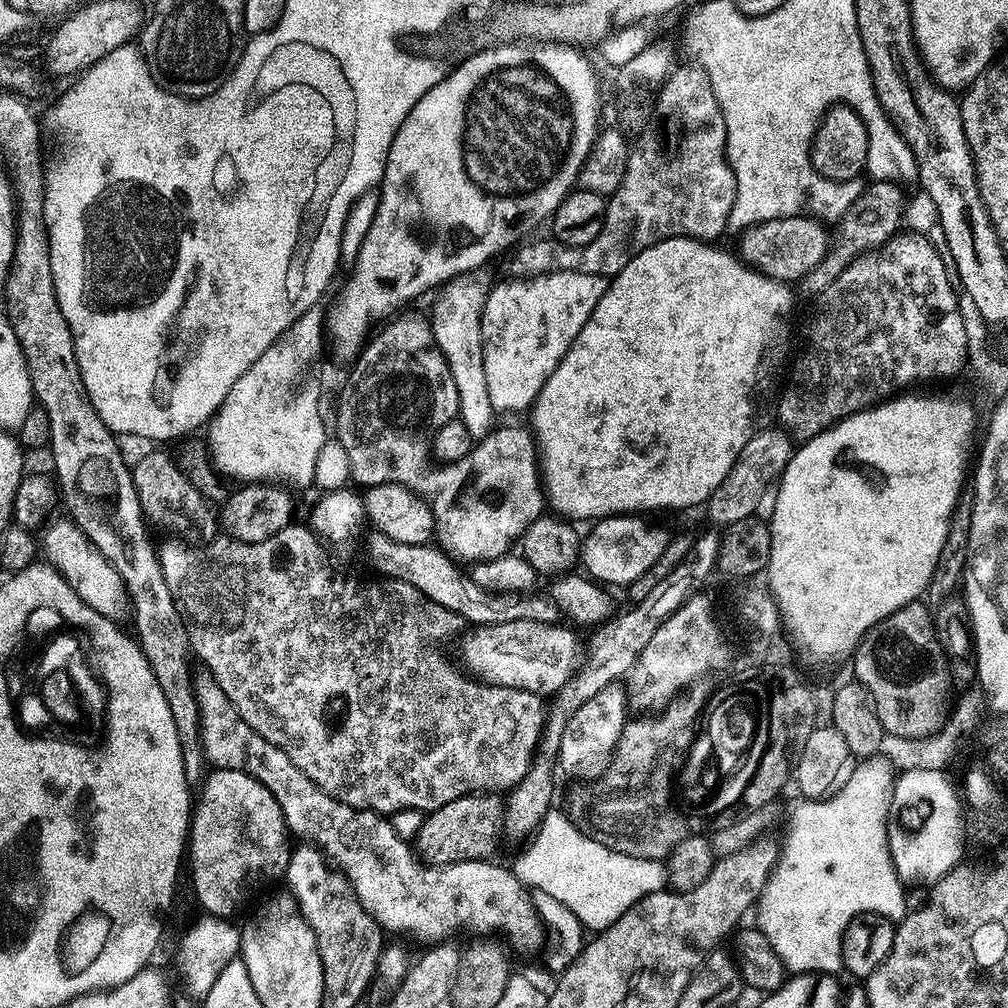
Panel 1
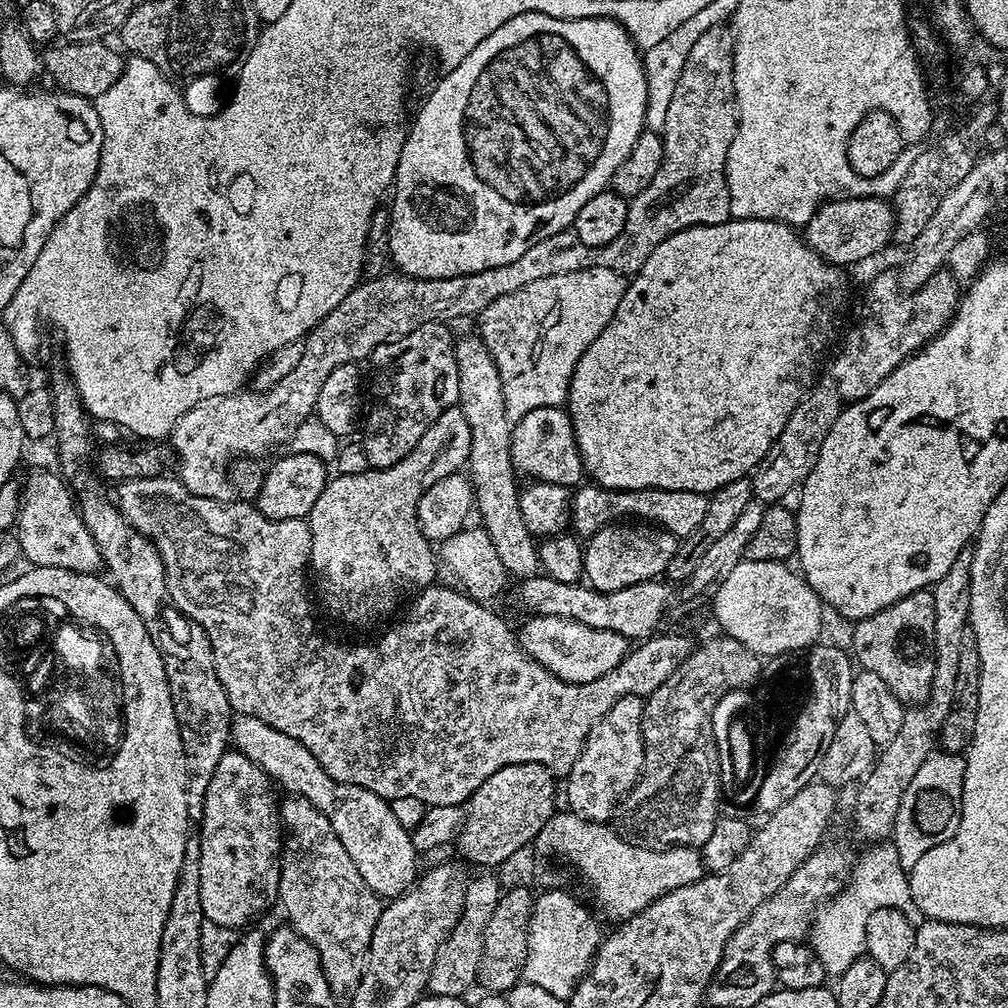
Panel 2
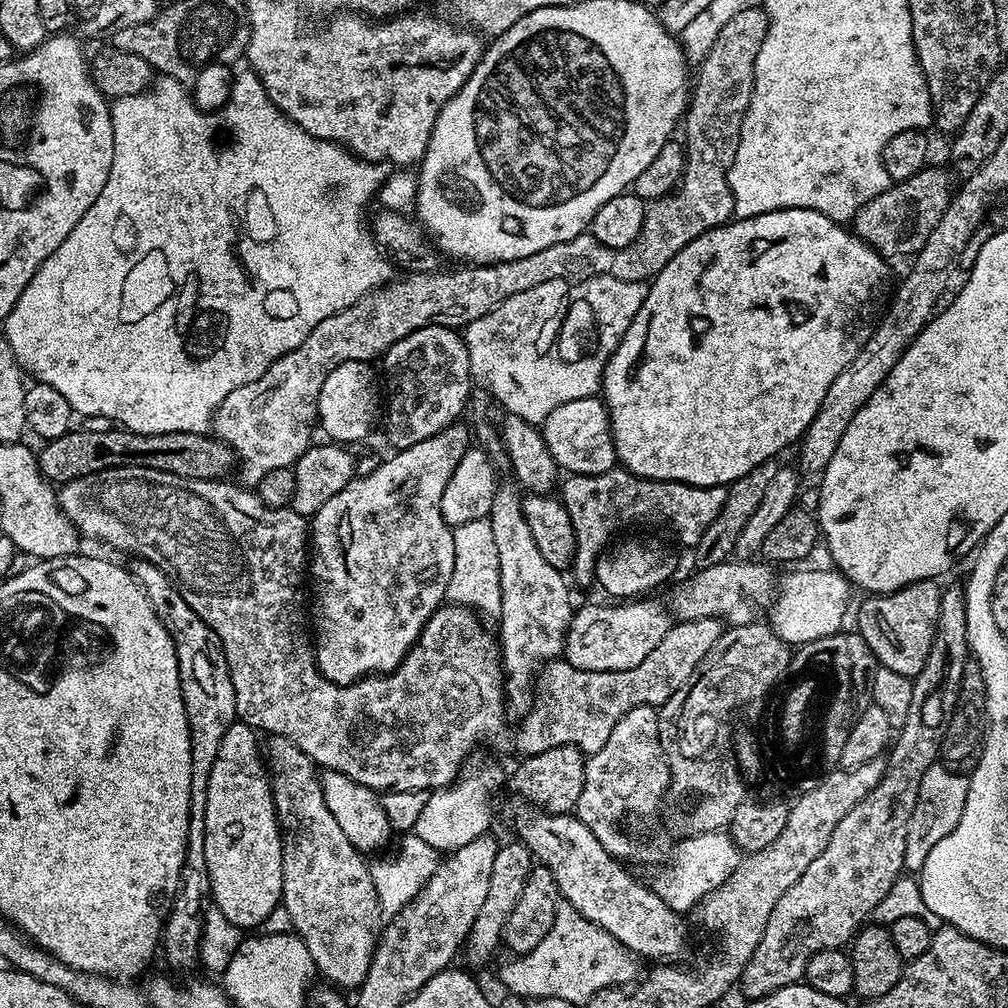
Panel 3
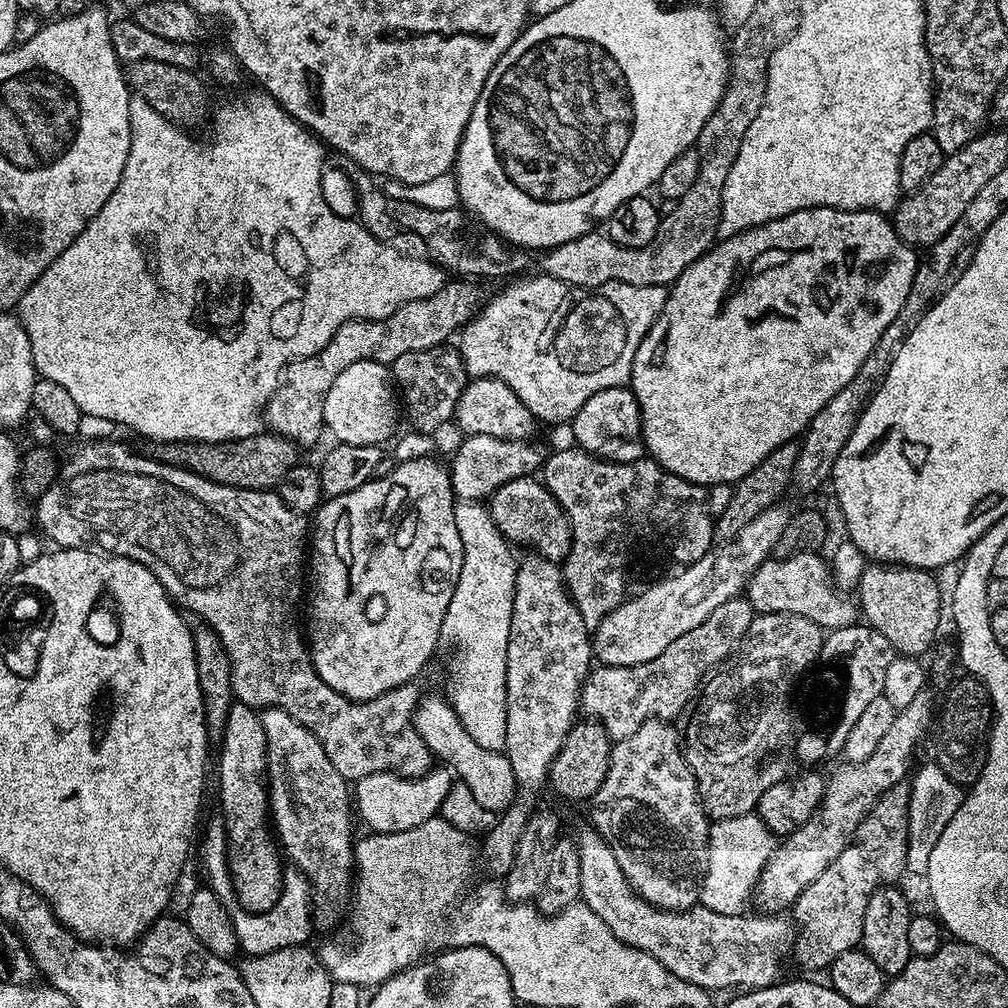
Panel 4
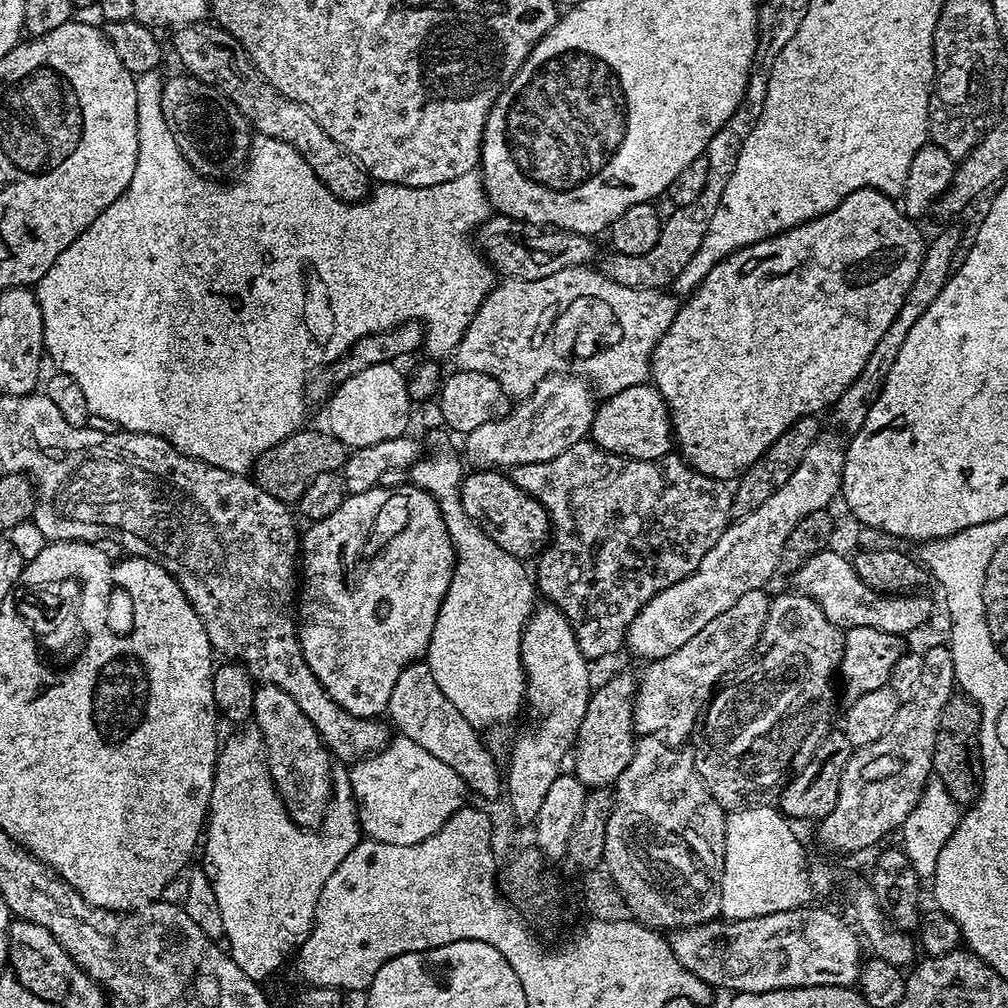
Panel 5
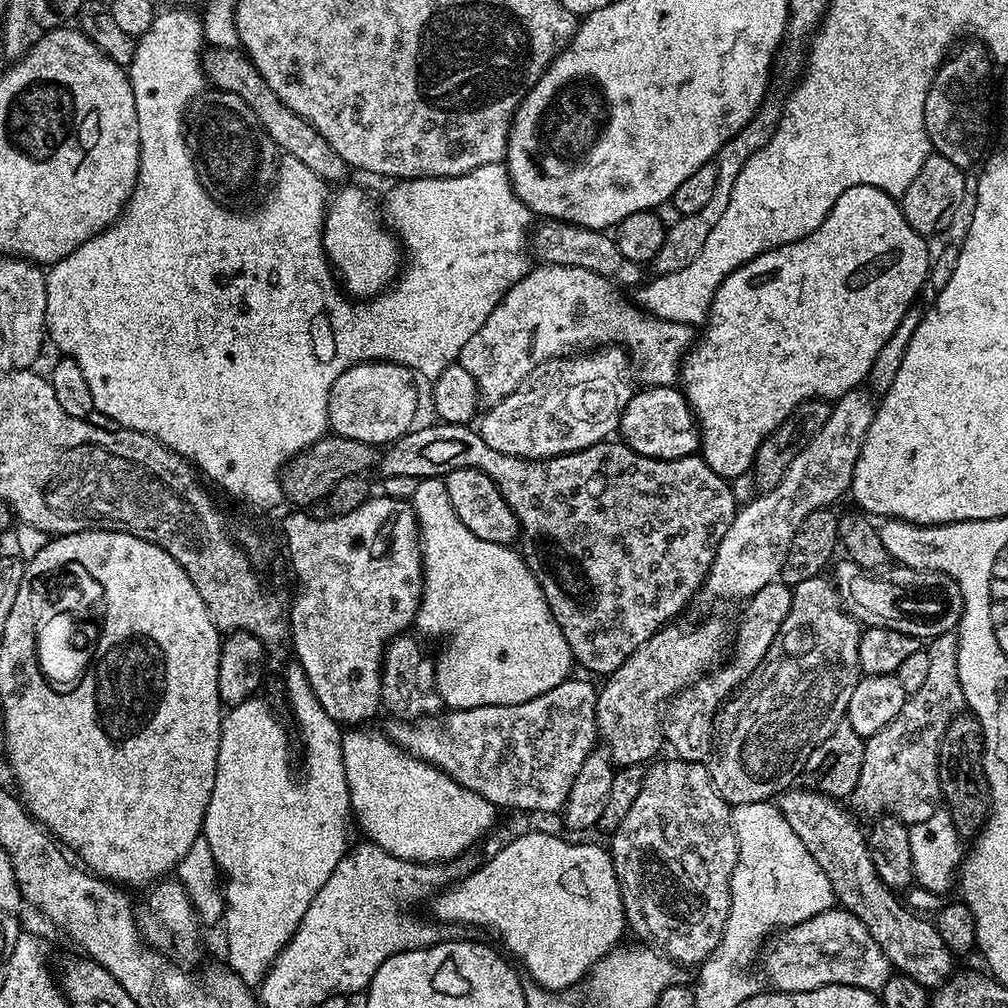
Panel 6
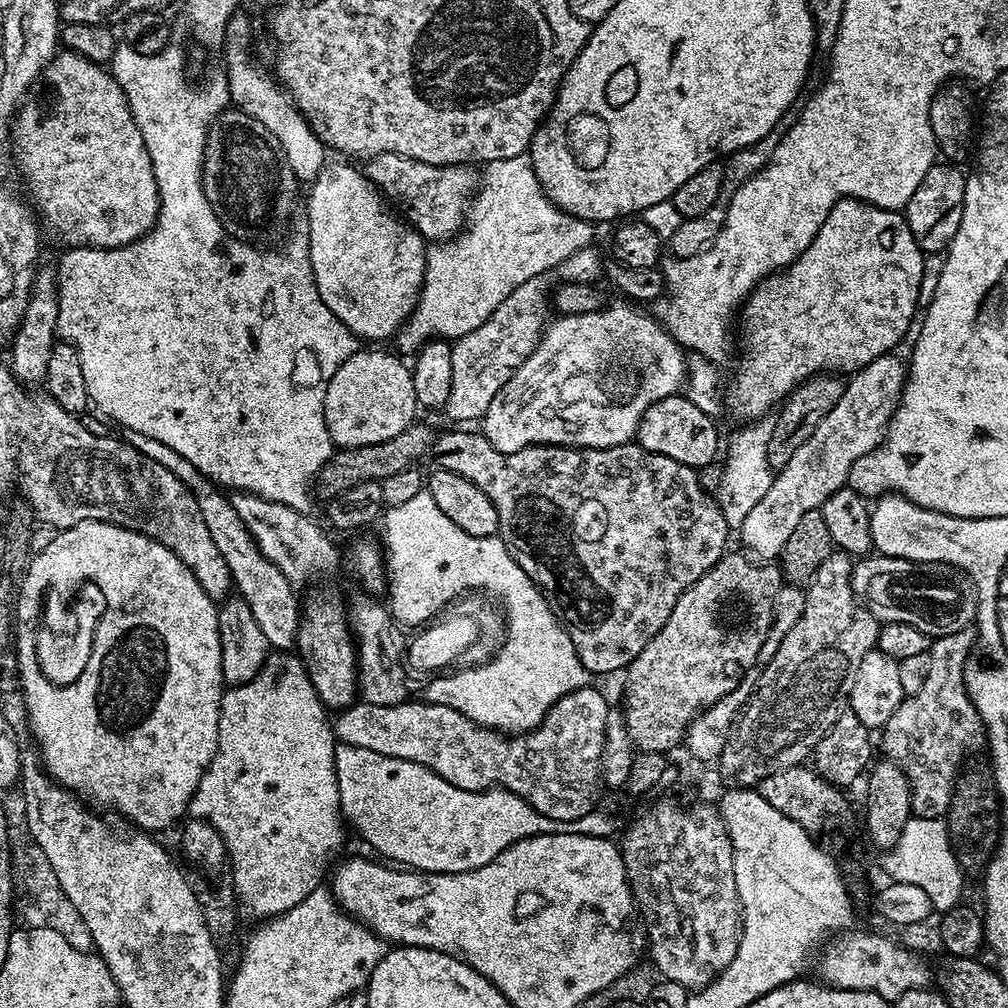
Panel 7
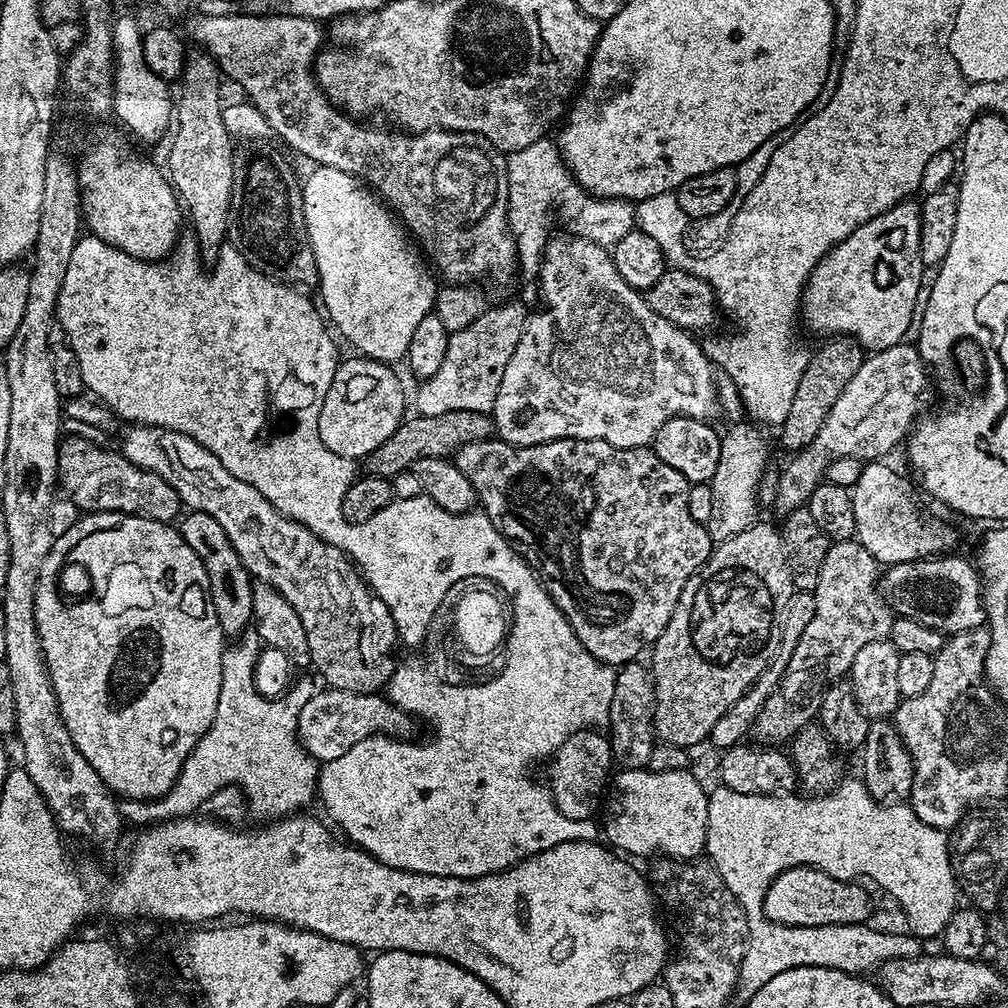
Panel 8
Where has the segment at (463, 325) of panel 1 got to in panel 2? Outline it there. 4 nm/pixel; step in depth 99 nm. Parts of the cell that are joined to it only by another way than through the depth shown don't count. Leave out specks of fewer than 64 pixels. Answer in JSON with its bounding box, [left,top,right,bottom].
[455,335,538,578]

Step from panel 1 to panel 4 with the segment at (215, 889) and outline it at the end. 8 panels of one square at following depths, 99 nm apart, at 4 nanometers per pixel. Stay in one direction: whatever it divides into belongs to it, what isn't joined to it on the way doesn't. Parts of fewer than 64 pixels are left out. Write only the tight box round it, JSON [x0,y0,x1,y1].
[214,702,286,912]

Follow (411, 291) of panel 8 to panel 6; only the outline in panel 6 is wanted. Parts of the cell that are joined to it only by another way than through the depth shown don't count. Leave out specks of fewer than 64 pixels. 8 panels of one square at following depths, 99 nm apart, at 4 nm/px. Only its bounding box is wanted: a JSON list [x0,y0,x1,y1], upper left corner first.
[324,186,402,298]

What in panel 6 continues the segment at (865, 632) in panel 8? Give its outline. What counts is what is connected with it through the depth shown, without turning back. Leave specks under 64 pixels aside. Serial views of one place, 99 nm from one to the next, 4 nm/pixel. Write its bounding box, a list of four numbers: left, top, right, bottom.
[707,574,862,805]

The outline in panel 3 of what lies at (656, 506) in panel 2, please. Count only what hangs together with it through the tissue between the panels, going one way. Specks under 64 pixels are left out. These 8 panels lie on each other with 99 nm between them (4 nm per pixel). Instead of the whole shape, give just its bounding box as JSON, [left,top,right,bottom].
[558,466,727,585]

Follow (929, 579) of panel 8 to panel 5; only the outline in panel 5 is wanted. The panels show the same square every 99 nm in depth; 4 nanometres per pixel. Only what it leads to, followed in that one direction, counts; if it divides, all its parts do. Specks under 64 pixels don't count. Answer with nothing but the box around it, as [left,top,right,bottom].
[790,550,932,636]

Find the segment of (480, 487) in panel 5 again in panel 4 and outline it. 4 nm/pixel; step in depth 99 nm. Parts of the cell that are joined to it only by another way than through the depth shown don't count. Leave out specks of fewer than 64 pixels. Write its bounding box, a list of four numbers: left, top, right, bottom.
[486,475,573,564]

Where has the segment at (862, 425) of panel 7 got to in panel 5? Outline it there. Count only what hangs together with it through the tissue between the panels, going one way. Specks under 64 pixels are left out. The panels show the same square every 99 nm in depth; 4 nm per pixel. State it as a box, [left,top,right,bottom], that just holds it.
[624,433,845,662]

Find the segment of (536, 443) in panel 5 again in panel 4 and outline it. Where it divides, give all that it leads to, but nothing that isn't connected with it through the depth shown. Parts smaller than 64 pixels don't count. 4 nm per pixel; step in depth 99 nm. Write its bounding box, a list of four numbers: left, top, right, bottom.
[450,435,546,502]

